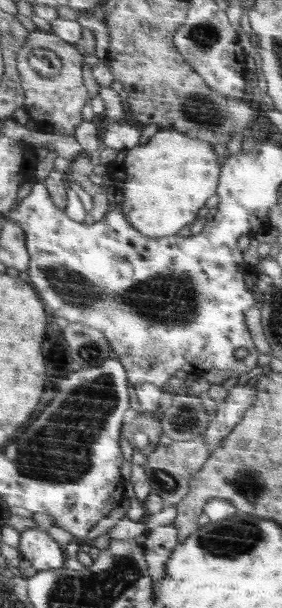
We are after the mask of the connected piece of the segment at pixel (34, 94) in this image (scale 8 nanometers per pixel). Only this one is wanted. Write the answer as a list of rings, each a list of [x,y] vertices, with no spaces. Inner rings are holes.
[[[36,29],[31,33],[19,55],[19,70],[27,93],[25,109],[38,125],[38,129],[43,132],[56,132],[58,135],[75,135],[77,127],[85,120],[85,107],[90,105],[92,98],[88,87],[84,86],[84,65],[86,59],[76,44],[62,39],[56,32]],[[35,49],[54,52],[62,60],[64,67],[60,74],[44,79],[36,73],[28,64]]]

